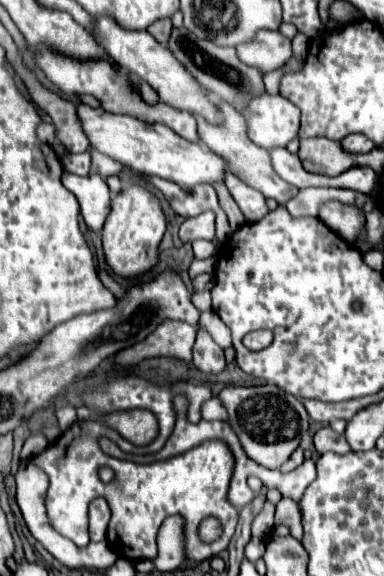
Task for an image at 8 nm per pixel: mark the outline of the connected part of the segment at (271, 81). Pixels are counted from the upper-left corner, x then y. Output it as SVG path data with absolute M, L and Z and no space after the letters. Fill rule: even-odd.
M280 68L262 74L262 80L264 80L264 86L266 86L266 92L268 92L268 94L278 94L278 82L280 82L280 76L282 76Z

